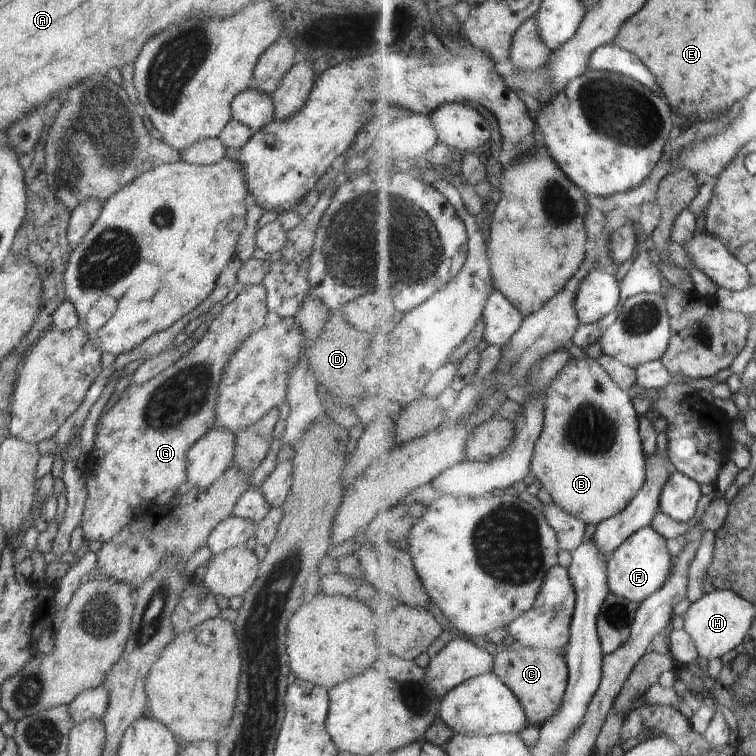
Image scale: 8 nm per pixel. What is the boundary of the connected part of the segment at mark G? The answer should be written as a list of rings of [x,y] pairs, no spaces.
[[[261,285],[239,287],[230,297],[228,304],[220,310],[214,321],[188,356],[182,356],[175,365],[168,368],[156,379],[144,385],[128,386],[112,410],[101,420],[97,427],[96,442],[88,458],[86,468],[82,469],[87,489],[87,500],[80,526],[88,541],[103,544],[112,540],[133,520],[138,513],[135,509],[142,500],[154,502],[158,494],[165,490],[179,490],[187,481],[186,456],[188,450],[202,436],[215,428],[215,409],[219,385],[224,368],[232,354],[240,347],[245,338],[265,325],[267,315],[267,291]]]

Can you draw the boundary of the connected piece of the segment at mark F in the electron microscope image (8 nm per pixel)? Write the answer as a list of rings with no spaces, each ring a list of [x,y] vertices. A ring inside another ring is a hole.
[[[647,527],[629,539],[609,560],[609,586],[611,592],[642,605],[655,596],[667,583],[674,570],[674,556],[668,550],[668,540]]]

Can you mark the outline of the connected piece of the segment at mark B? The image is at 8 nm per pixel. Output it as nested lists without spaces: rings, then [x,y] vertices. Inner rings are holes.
[[[586,356],[573,358],[571,364],[556,378],[546,398],[545,430],[536,446],[532,471],[561,508],[599,526],[620,515],[643,491],[647,484],[647,450],[641,433],[641,416],[634,408],[632,396],[615,382],[598,359]]]

